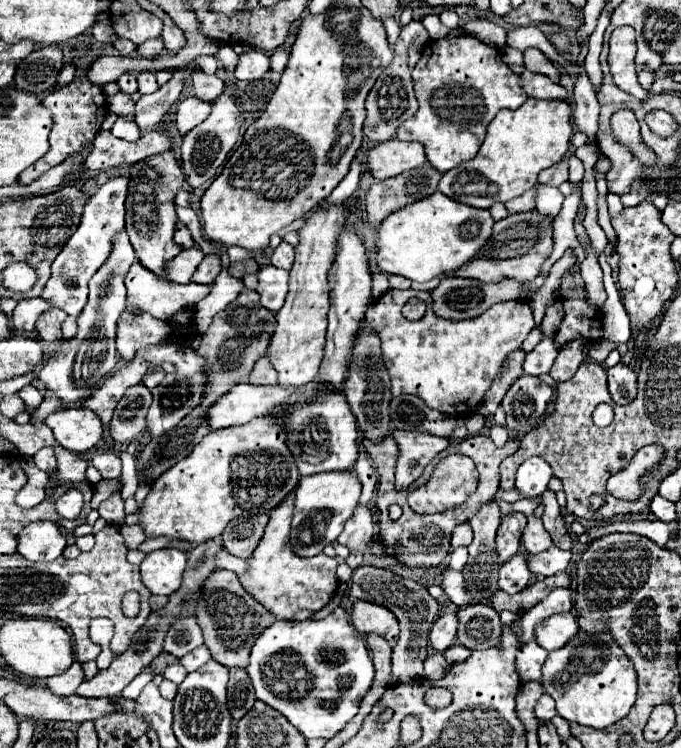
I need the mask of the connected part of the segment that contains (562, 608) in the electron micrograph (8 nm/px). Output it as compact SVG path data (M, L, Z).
M552 589L552 593L548 593L548 597L544 597L538 605L534 605L530 611L526 611L520 619L520 627L524 631L522 639L530 641L534 639L534 627L536 623L540 623L542 619L546 619L548 615L554 613L566 613L572 609L572 589Z

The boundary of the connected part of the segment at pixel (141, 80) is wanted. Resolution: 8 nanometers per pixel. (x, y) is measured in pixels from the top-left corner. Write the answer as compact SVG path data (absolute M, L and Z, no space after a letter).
M138 73L138 91L142 94L151 94L159 89L154 73Z

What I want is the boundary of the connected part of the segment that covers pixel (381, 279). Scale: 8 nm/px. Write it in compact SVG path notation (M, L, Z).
M374 273L372 275L372 297L378 299L382 293L388 291L388 277L384 273Z

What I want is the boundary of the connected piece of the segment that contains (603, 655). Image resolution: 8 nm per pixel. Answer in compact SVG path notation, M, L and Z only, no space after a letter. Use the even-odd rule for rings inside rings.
M578 631L578 635L574 639L568 641L568 645L564 645L564 649L556 649L552 653L548 653L546 663L542 667L542 687L544 691L556 701L556 711L560 717L564 717L570 723L578 723L578 725L588 725L594 729L606 729L612 723L616 723L618 719L626 717L628 711L632 709L634 701L636 701L636 693L638 693L638 681L636 681L636 669L630 661L630 657L620 649L620 645L614 641L614 637L606 631L602 631L604 635L608 635L608 643L604 641L596 641L592 639L592 635L588 635L586 631Z

